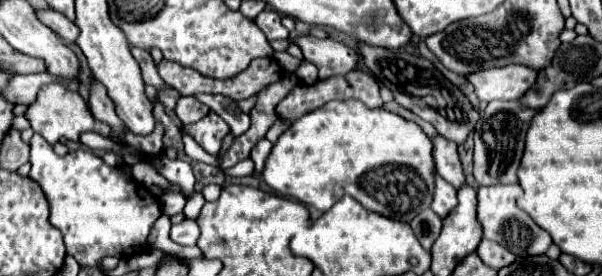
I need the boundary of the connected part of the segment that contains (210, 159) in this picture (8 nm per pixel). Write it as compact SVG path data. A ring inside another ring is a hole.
M183 127L180 128L180 130L182 132L182 135L184 136L184 152L190 158L204 162L217 168L220 167L220 161L217 155L206 153L206 151L204 151L202 147L200 147L200 145L198 145L198 143L196 143L196 141L184 131Z

